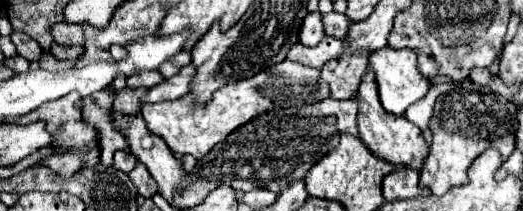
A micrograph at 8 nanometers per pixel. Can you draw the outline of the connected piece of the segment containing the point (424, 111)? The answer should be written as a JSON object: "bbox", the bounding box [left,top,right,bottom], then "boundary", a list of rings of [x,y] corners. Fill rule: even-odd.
{"bbox":[405,82,453,130],"boundary":[[[446,82],[433,85],[434,88],[431,88],[423,99],[409,106],[405,112],[405,117],[422,130],[428,128],[437,97],[447,94],[453,88],[453,84],[453,82]]]}

